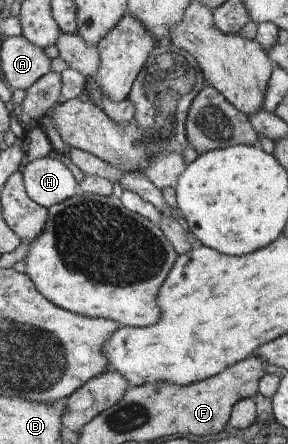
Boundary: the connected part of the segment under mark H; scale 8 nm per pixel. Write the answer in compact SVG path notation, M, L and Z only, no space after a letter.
M48 156L32 160L32 162L24 163L20 171L24 174L26 192L44 208L49 209L55 204L60 204L64 200L72 198L76 194L76 178L70 169L56 158Z

